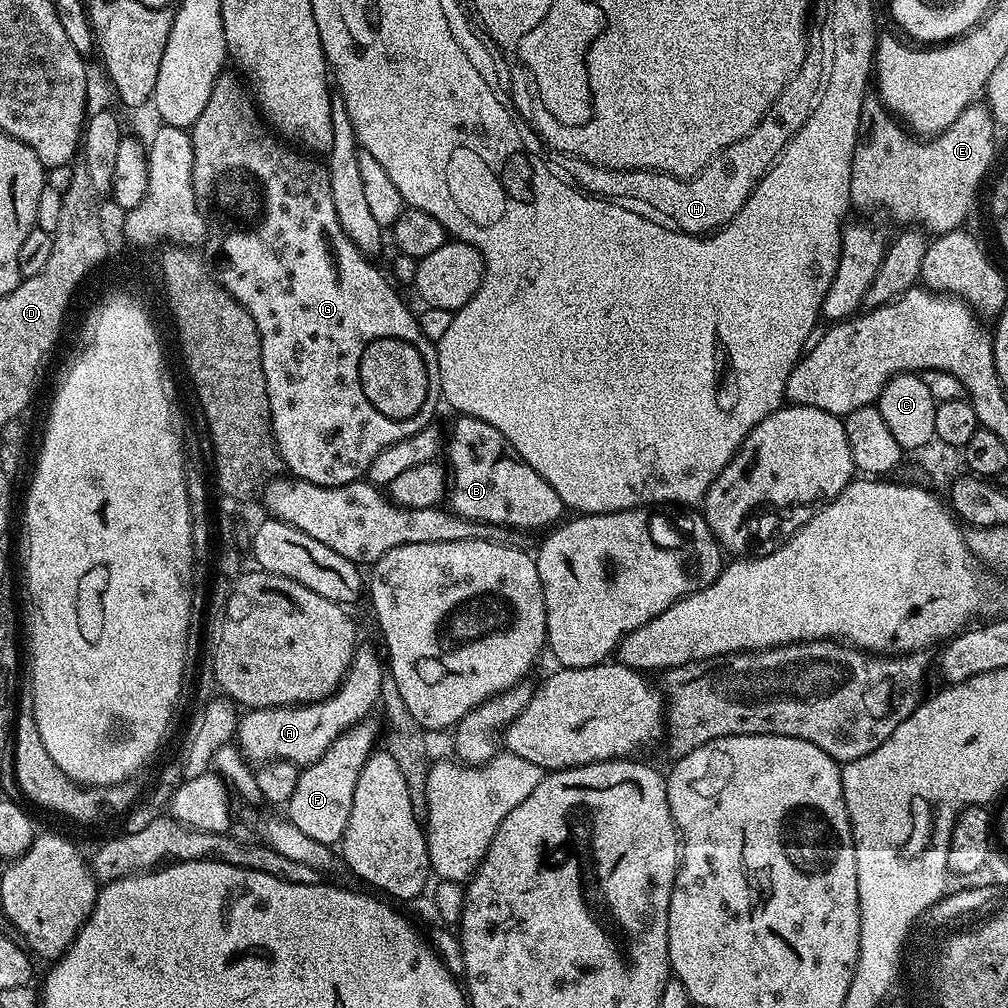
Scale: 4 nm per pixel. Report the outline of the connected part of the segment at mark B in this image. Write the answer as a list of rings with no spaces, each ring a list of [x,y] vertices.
[[[457,415],[452,433],[446,436],[447,467],[450,469],[451,511],[464,520],[482,524],[499,525],[499,520],[556,520],[565,515],[562,498],[510,446],[510,442],[490,422]]]

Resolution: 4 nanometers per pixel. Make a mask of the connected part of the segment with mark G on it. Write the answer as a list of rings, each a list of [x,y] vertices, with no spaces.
[[[222,74],[214,84],[214,89],[211,90],[210,99],[206,102],[206,107],[202,110],[202,114],[198,116],[198,120],[192,124],[190,135],[192,138],[192,153],[194,154],[194,162],[192,163],[192,192],[196,196],[197,205],[201,209],[204,208],[212,215],[212,237],[208,240],[208,256],[206,255],[207,263],[210,265],[211,275],[214,277],[217,284],[220,284],[227,292],[234,297],[241,306],[254,318],[254,322],[258,326],[258,334],[260,335],[260,345],[262,346],[262,370],[266,374],[266,390],[270,398],[270,414],[272,415],[272,437],[276,439],[276,451],[280,453],[280,458],[285,469],[289,468],[291,475],[297,480],[305,480],[306,482],[314,482],[318,486],[330,486],[337,488],[343,484],[353,484],[355,480],[361,479],[365,475],[364,471],[368,467],[375,465],[380,459],[382,450],[386,450],[386,446],[397,444],[399,440],[410,438],[418,430],[422,430],[427,424],[433,423],[434,417],[432,415],[436,412],[436,403],[441,403],[442,397],[440,395],[440,375],[438,374],[438,358],[436,357],[436,345],[433,341],[426,338],[426,334],[422,334],[420,329],[420,321],[411,312],[410,309],[404,305],[404,300],[395,292],[393,281],[387,275],[384,276],[371,264],[369,257],[365,253],[358,250],[358,246],[354,246],[354,242],[350,242],[350,238],[342,230],[342,226],[338,222],[338,214],[334,210],[334,198],[330,198],[330,178],[328,177],[327,167],[323,163],[320,164],[311,155],[299,156],[296,152],[291,152],[287,148],[287,143],[281,142],[279,144],[277,137],[266,127],[265,121],[261,119],[259,111],[257,110],[253,99],[249,96],[247,89],[241,84],[238,84],[239,79],[233,75]]]

